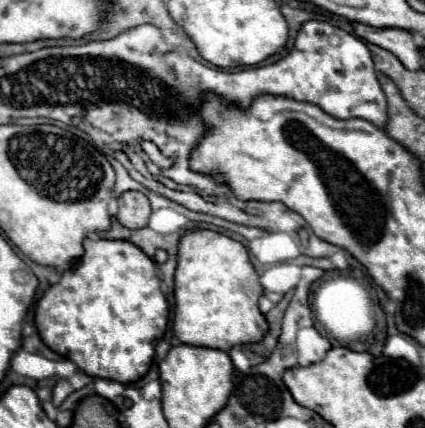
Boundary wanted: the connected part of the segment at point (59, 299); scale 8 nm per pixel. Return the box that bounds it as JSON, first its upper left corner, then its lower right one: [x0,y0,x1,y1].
[34,236,168,384]

